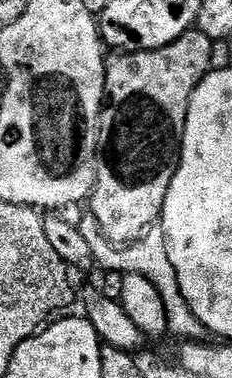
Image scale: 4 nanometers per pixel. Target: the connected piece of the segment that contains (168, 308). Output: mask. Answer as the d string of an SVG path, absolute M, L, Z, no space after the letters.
M85 215L82 222L77 225L78 231L83 235L85 242L91 247L91 255L98 266L102 265L105 273L119 271L120 273L142 273L159 291L165 308L165 318L169 324L168 332L181 337L182 342L201 341L207 331L199 319L191 311L187 299L183 299L183 291L179 287L179 279L175 275L175 267L171 267L171 255L167 255L167 239L160 224L149 226L142 237L130 241L127 245L116 245L108 241L105 234L101 232L99 223L91 215Z

